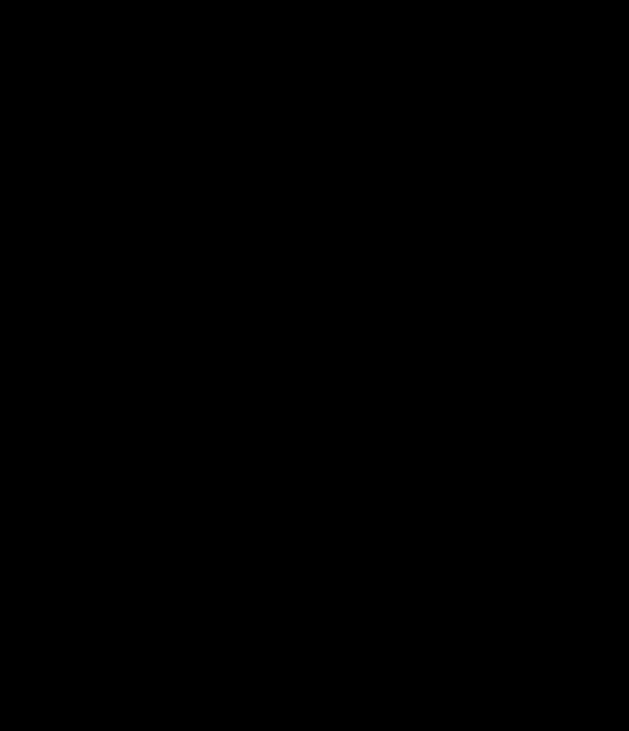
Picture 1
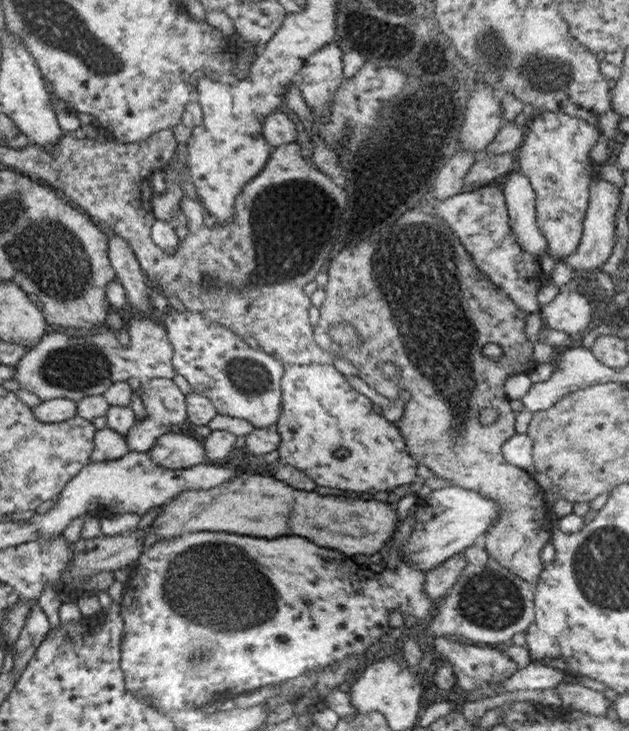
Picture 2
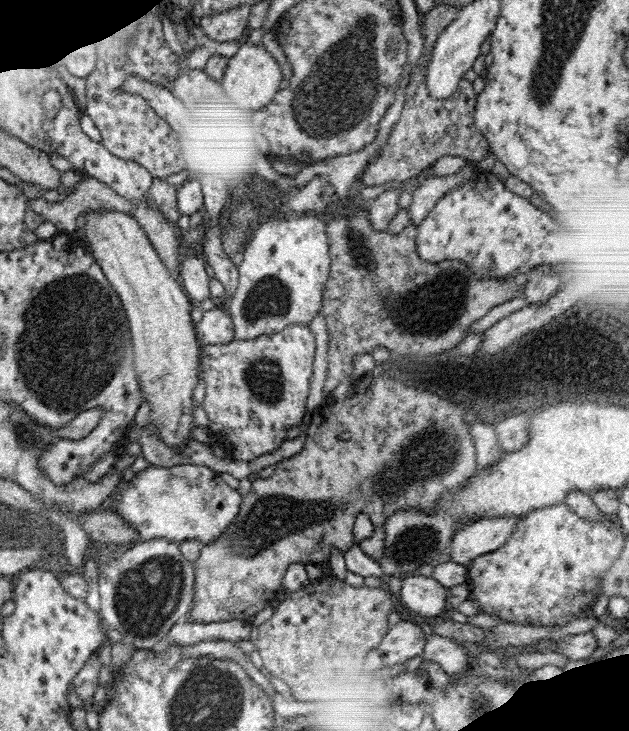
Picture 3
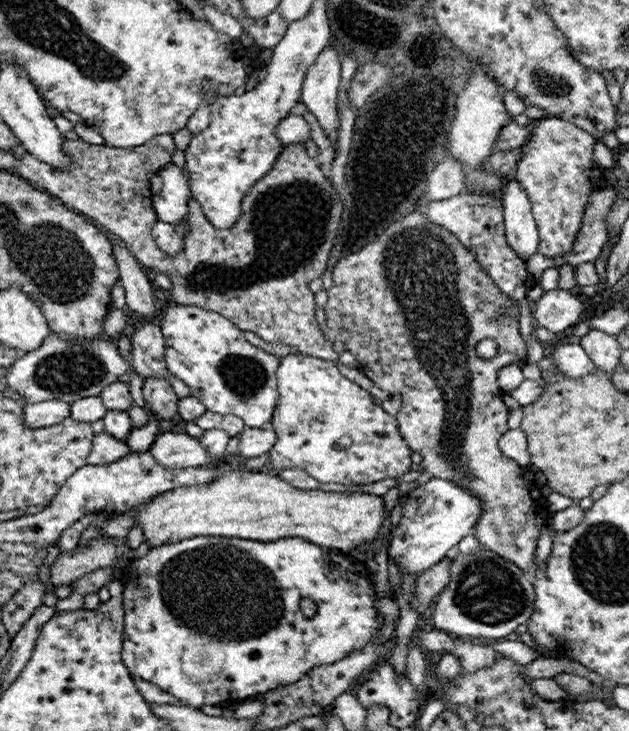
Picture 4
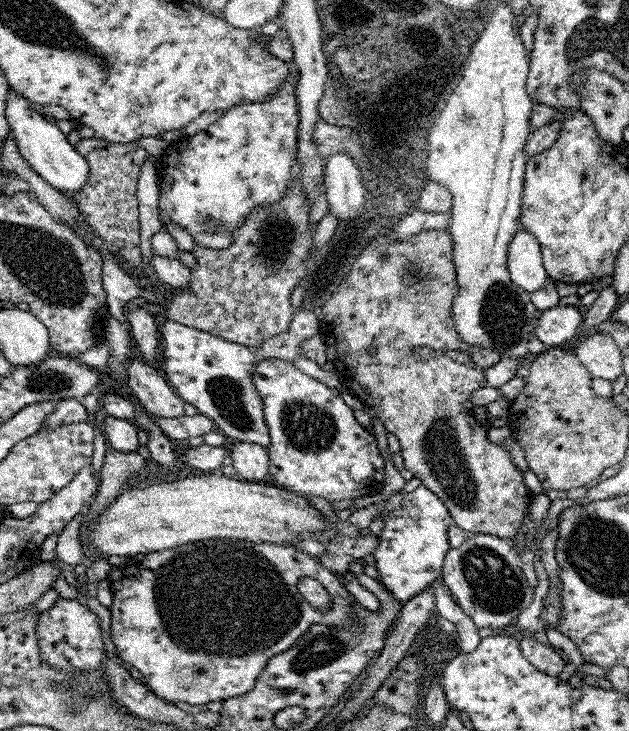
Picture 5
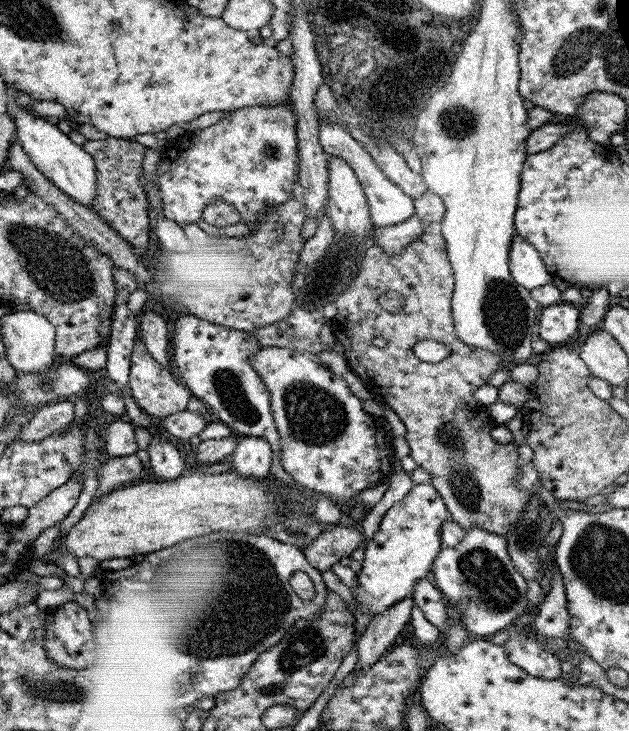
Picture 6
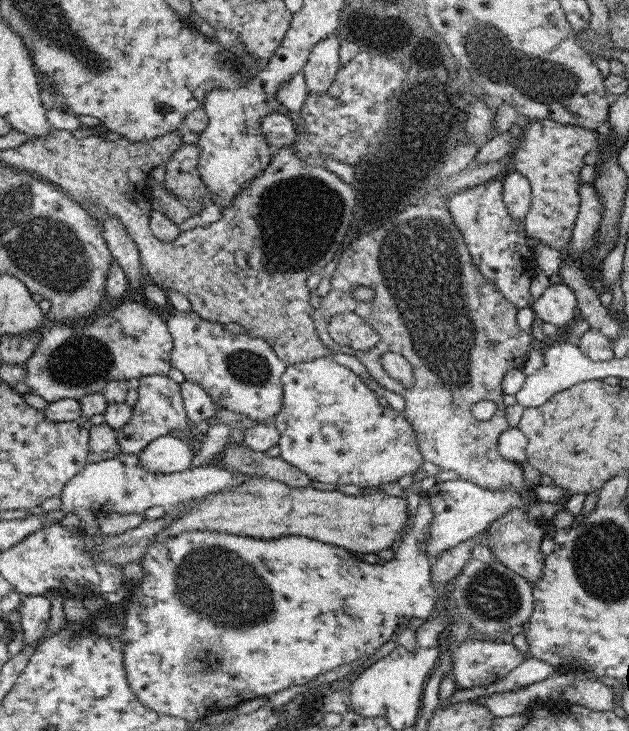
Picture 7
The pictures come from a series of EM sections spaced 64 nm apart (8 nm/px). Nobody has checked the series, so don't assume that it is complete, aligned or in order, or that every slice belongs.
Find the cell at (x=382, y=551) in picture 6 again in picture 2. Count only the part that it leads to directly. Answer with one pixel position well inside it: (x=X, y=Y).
(x=449, y=521)

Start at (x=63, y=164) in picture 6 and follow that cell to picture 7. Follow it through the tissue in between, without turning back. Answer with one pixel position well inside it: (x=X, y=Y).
(x=13, y=86)

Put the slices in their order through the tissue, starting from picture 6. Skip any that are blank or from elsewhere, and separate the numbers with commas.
6, 5, 3, 4, 2, 7

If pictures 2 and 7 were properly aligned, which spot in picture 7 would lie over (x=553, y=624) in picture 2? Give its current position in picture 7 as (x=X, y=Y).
(x=553, y=617)

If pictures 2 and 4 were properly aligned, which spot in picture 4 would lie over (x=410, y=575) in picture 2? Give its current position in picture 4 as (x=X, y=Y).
(x=410, y=570)

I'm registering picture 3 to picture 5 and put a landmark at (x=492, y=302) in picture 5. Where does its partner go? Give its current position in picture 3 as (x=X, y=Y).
(x=421, y=531)

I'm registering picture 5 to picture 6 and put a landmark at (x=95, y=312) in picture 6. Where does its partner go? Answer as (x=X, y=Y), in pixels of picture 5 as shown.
(x=87, y=314)

